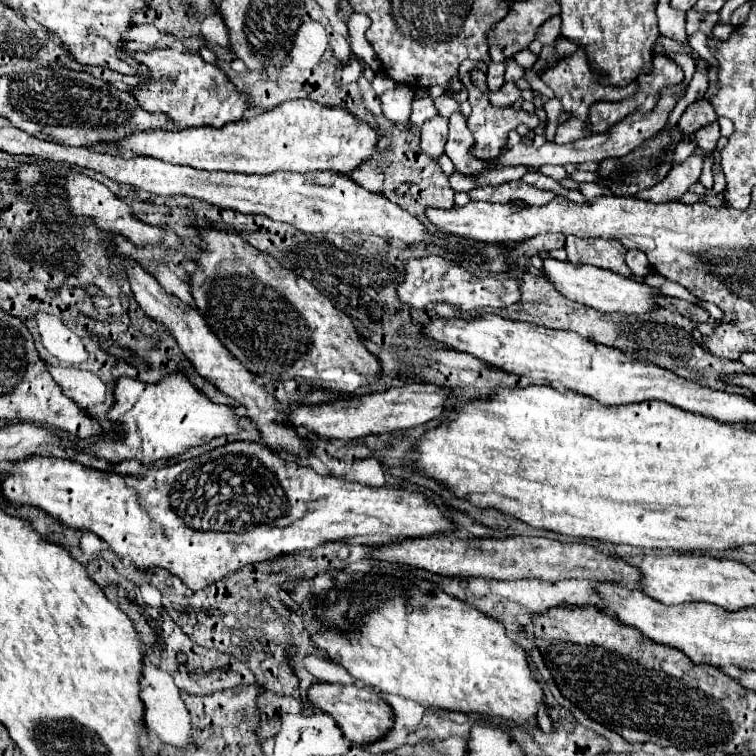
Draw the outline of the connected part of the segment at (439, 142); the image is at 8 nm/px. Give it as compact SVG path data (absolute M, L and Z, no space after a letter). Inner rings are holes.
M437 115L421 125L421 149L437 161L437 157L445 151L445 139L447 139L447 119Z

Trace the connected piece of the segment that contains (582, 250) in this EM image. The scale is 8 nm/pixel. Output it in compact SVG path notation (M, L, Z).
M569 235L565 243L565 251L571 263L587 263L601 269L609 269L613 273L629 277L631 271L625 265L627 249L619 241L605 239L579 239Z

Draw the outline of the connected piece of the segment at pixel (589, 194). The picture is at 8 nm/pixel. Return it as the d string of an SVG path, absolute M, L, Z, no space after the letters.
M579 183L577 191L581 191L587 199L593 199L593 197L599 197L599 195L607 195L607 191L599 185L593 185L593 183Z

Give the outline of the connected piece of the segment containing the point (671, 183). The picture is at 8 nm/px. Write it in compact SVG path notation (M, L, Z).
M693 153L683 163L675 163L669 175L657 183L651 189L639 191L635 197L651 203L665 203L665 201L677 201L693 183L699 181L703 169L703 157Z

